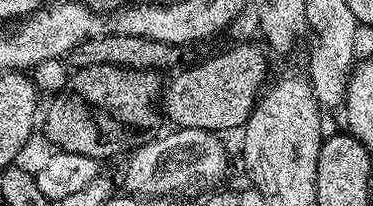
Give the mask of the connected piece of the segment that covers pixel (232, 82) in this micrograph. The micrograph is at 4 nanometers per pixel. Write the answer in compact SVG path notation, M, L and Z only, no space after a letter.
M238 43L187 71L179 70L179 75L167 85L166 92L162 95L162 111L174 122L173 126L215 133L237 132L245 127L255 103L258 102L258 96L268 83L267 52L259 47L253 47L250 43Z

